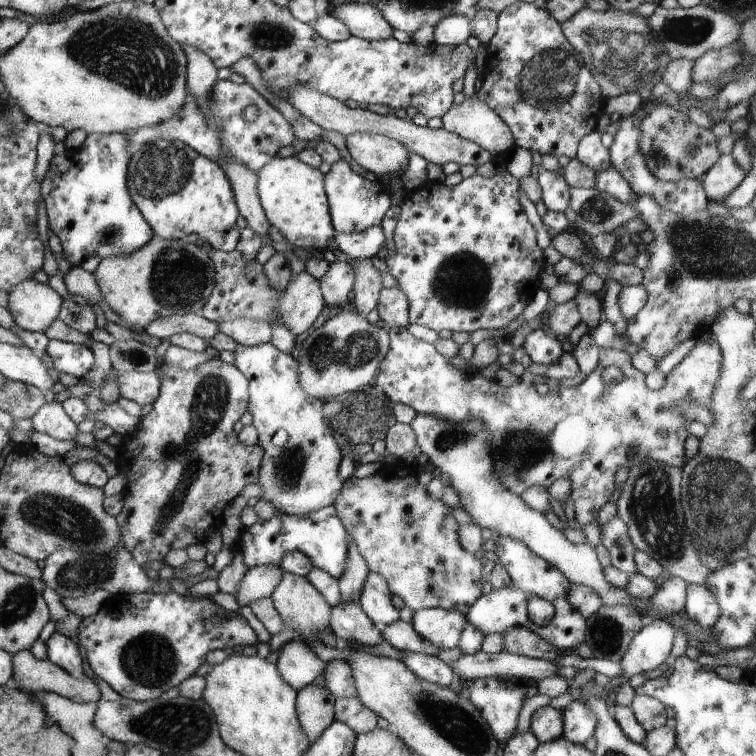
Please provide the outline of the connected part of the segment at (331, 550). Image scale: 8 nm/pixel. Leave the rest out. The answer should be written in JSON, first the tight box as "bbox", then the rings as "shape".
{"bbox":[238,504,350,580],"shape":[[[333,504],[307,515],[279,513],[269,520],[258,519],[254,525],[241,530],[238,546],[248,568],[267,564],[279,566],[284,555],[301,552],[310,559],[314,567],[338,580],[347,568],[350,554],[347,529]]]}

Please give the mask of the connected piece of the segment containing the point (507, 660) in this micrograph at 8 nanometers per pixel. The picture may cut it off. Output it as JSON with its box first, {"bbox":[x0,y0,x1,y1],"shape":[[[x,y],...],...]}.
{"bbox":[449,649,558,681],"shape":[[[478,649],[475,653],[465,653],[449,664],[455,676],[476,680],[482,677],[525,678],[539,681],[558,675],[557,667],[551,661],[531,659],[508,651],[486,653]]]}

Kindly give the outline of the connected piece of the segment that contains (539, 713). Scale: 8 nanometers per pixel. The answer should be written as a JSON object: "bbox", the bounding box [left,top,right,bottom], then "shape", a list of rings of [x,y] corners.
{"bbox":[530,705,563,743],"shape":[[[551,705],[540,707],[532,714],[530,731],[541,742],[547,743],[563,736],[563,712]]]}

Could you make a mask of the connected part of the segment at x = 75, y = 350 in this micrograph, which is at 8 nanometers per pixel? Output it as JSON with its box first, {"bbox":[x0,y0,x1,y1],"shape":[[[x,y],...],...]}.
{"bbox":[45,339,95,379],"shape":[[[52,339],[45,352],[52,359],[54,369],[70,376],[82,379],[94,368],[95,356],[87,345]]]}

